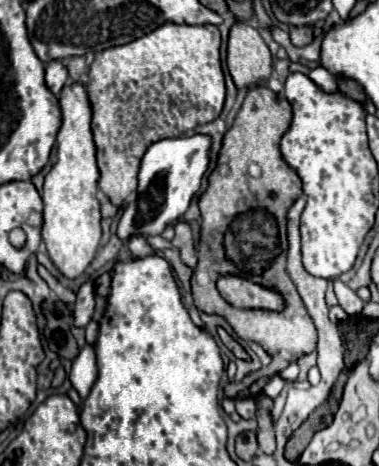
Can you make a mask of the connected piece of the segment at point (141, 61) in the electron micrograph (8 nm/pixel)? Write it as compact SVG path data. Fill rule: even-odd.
M162 24L158 30L150 32L148 36L144 38L138 38L130 44L124 44L124 46L114 46L114 48L106 48L102 50L100 54L96 54L94 62L90 64L88 68L88 96L90 96L90 102L92 102L92 132L94 132L94 142L96 142L96 158L98 158L98 168L100 168L100 190L112 200L112 204L120 206L124 202L124 198L136 190L136 184L138 184L138 166L140 166L140 160L142 160L142 154L146 154L148 146L162 140L162 138L176 138L176 136L182 136L186 134L188 130L196 128L198 124L208 124L212 122L214 118L218 118L218 114L222 112L222 106L224 106L224 94L226 94L226 88L224 88L224 74L222 74L222 68L220 68L220 32L216 26L212 24L204 24L204 26L188 26L188 24Z

